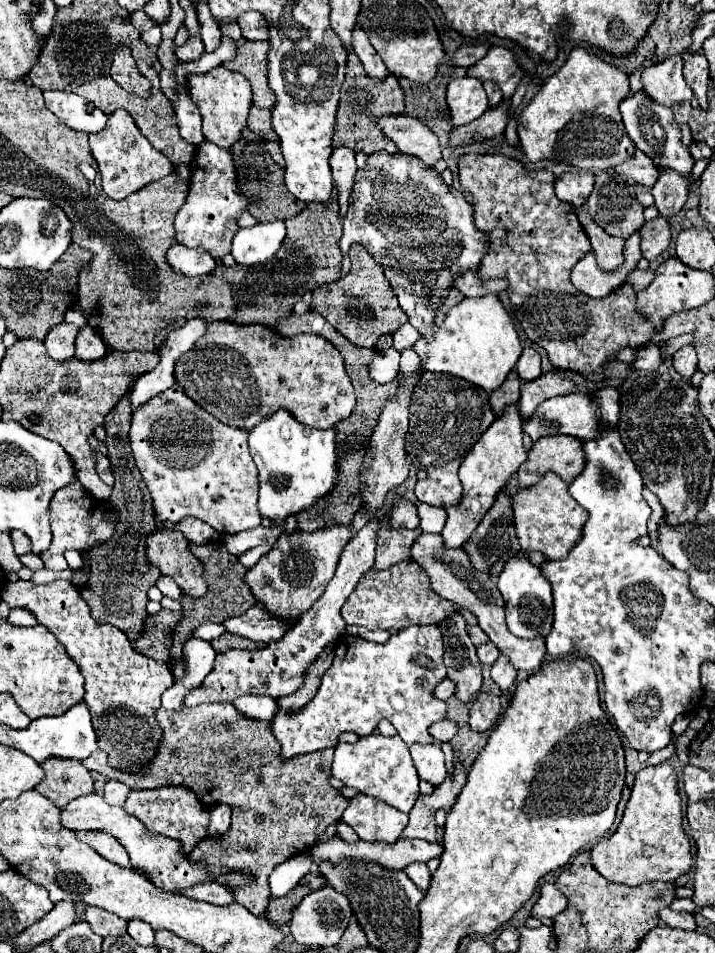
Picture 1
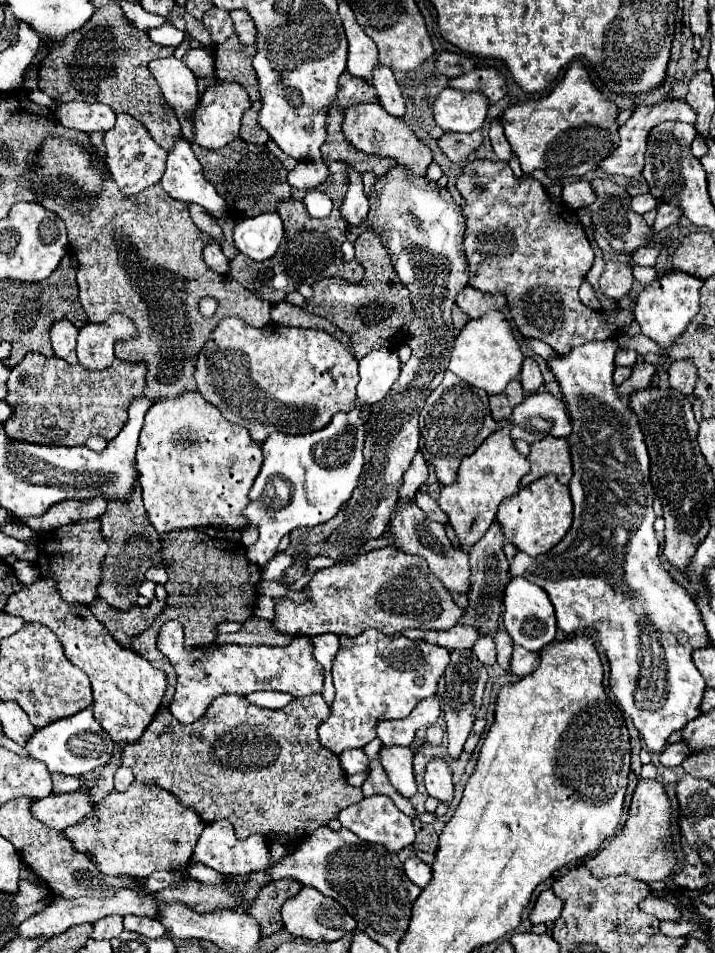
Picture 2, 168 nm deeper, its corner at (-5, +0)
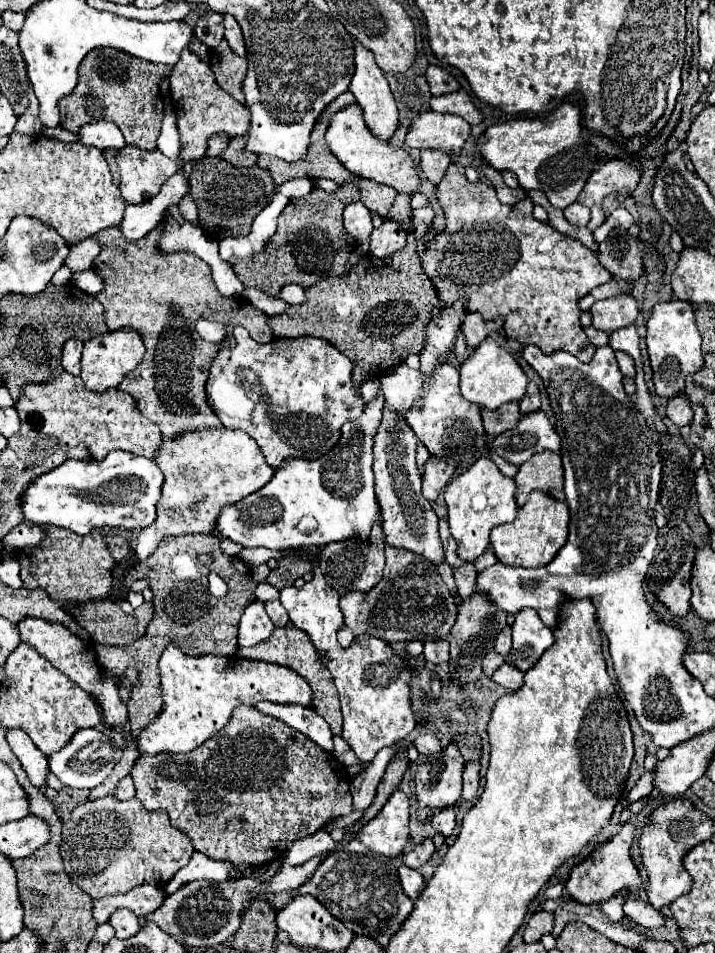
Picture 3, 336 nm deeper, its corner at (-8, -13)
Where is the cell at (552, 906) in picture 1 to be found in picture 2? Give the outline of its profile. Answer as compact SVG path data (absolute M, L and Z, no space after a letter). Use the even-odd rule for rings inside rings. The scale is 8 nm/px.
M547 889L537 897L537 901L529 913L529 921L533 925L549 923L549 921L555 921L559 917L559 913L561 913L561 901L559 901L559 897L555 897L555 893L551 889Z

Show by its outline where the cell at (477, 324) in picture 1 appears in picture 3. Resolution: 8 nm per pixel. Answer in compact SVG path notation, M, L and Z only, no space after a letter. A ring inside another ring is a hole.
M490 336L484 338L478 348L460 364L460 392L466 400L480 404L482 408L496 410L504 402L510 400L520 400L526 394L526 384L528 376L520 368L520 364L514 360L510 352L506 352L496 340Z

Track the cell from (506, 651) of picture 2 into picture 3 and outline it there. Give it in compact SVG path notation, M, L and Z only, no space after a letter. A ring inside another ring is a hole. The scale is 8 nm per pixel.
M506 626L494 640L494 650L498 650L498 654L502 654L504 658L508 658L510 650L512 650L512 628Z

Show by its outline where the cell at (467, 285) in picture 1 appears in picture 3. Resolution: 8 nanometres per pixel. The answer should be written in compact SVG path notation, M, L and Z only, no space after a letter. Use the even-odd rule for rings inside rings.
M468 312L462 322L462 332L470 348L476 348L486 336L500 332L500 330L502 330L502 318L484 320L480 314L474 314L474 312Z

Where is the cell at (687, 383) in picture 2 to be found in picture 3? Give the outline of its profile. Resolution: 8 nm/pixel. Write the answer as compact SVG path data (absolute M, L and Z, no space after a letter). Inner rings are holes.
M678 394L674 400L668 400L668 410L666 410L668 418L676 424L676 426L686 426L692 420L692 410L690 410L690 400L686 398L686 394Z

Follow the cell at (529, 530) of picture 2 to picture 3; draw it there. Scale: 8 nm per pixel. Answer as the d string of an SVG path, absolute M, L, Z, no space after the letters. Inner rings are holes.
M536 490L534 494L530 494L528 502L518 510L518 516L514 522L500 524L492 530L490 544L502 564L522 566L522 568L546 566L566 544L568 522L570 522L570 512L566 502L560 502L554 496Z

